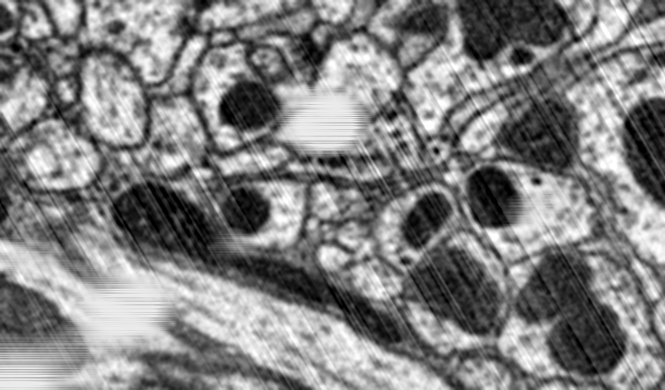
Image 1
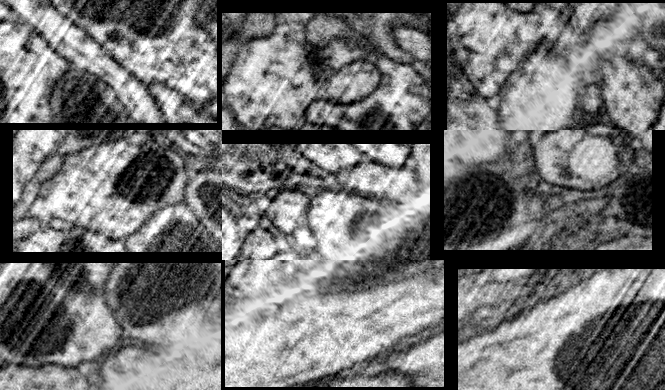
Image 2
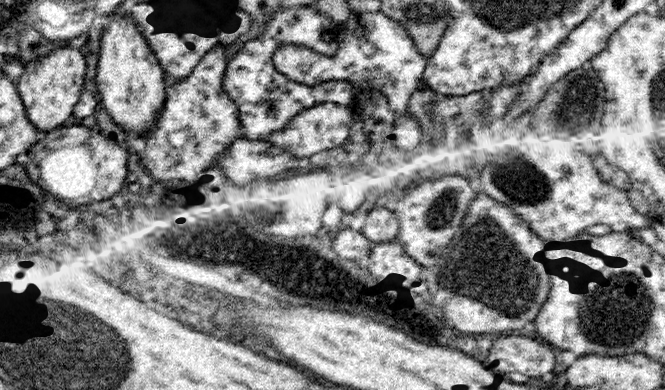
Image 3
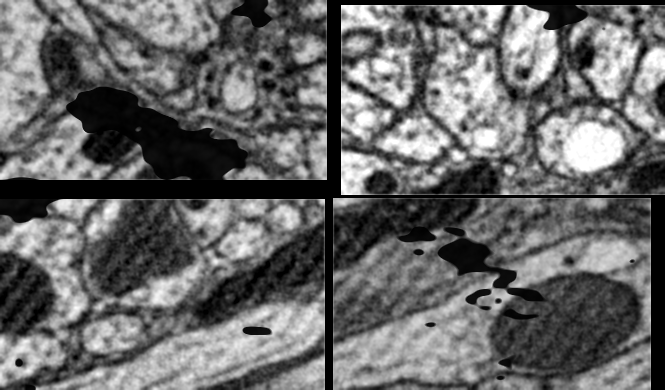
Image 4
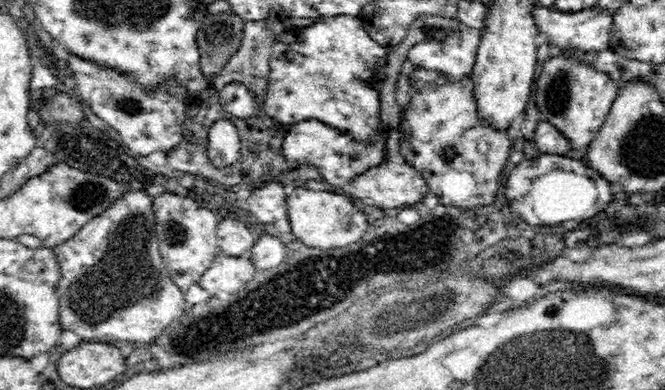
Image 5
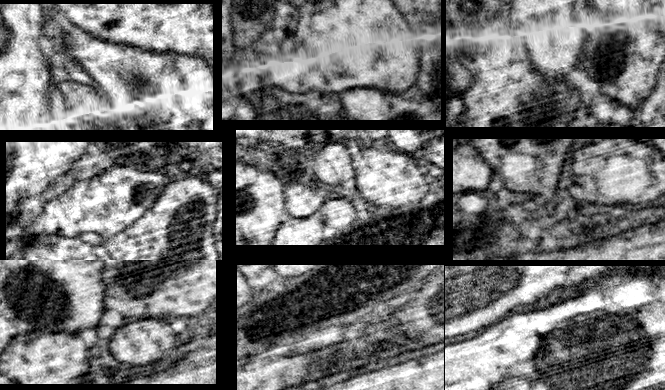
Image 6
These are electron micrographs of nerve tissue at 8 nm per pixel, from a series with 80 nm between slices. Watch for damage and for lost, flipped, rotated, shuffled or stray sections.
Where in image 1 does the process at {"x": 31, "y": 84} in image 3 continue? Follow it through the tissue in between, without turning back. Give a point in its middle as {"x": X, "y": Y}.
{"x": 21, "y": 98}

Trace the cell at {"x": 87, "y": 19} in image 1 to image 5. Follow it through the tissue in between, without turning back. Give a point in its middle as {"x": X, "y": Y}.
{"x": 456, "y": 56}

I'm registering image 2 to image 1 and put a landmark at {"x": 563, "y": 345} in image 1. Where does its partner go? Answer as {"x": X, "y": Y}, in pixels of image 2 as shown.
{"x": 55, "y": 332}

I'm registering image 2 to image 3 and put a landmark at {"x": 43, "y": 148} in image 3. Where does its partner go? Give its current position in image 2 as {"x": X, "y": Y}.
{"x": 621, "y": 134}

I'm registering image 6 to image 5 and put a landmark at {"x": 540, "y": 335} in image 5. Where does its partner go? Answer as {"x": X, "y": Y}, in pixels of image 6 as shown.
{"x": 596, "y": 314}

